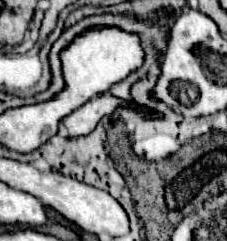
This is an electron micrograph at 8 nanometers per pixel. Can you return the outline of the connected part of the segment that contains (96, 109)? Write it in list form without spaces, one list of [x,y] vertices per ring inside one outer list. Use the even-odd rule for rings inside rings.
[[[96,95],[96,97],[88,99],[82,107],[78,107],[74,113],[64,117],[58,133],[64,137],[88,135],[96,129],[96,125],[100,123],[100,119],[104,115],[110,115],[122,103],[126,103],[126,101],[112,97],[112,95]]]

